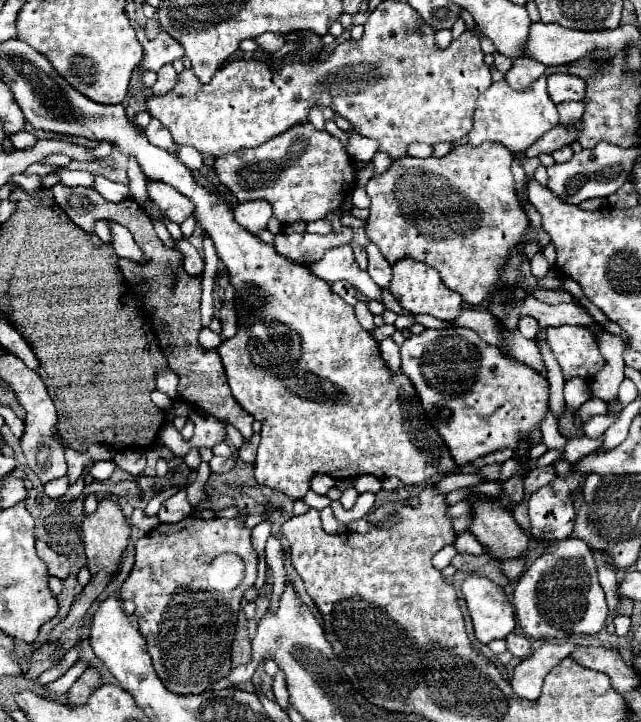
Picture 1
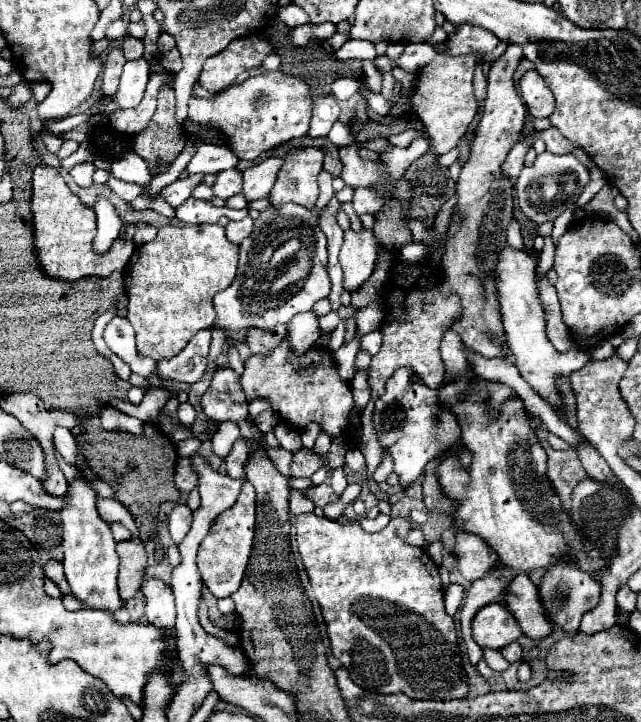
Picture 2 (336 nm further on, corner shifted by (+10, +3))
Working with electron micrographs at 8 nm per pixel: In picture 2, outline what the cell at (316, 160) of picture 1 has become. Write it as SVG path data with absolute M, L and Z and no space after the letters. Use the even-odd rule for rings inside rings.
M316 147L292 149L284 157L284 165L270 191L272 205L298 203L312 209L318 197L318 175L322 171L324 153Z

